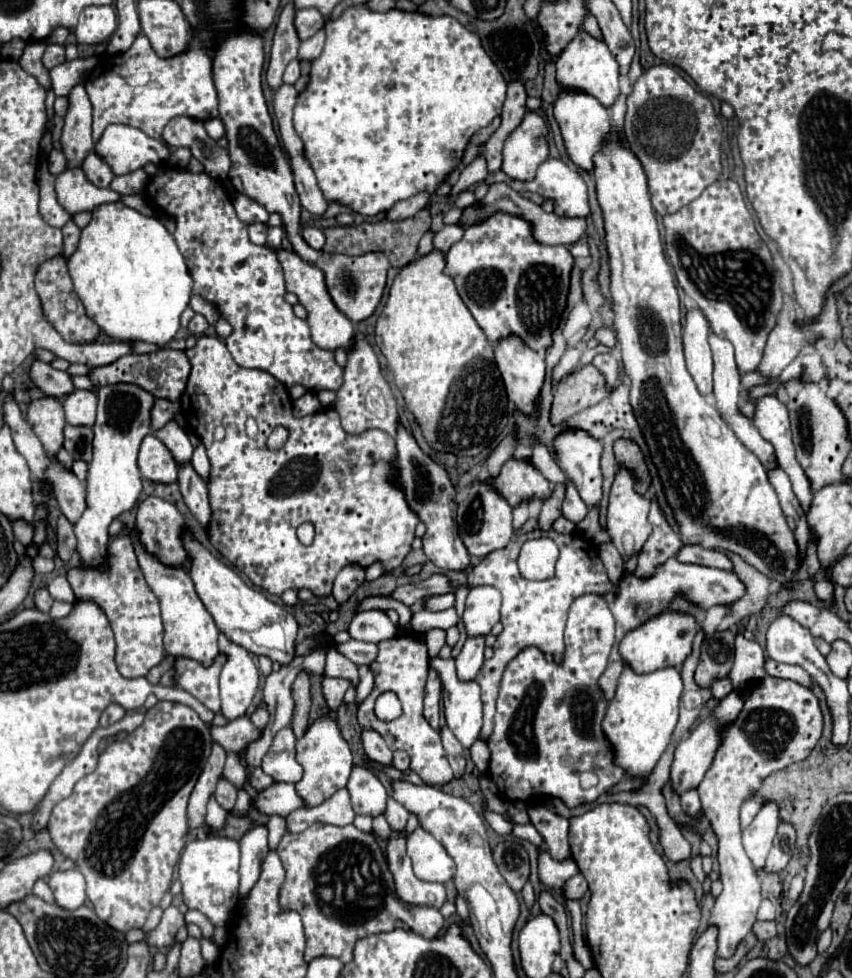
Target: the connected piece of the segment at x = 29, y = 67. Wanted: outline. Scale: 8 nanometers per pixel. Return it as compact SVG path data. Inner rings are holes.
M29 42L25 46L25 50L23 50L23 56L19 58L19 66L25 72L29 72L35 78L39 78L41 80L41 86L49 88L51 86L51 80L49 80L49 74L47 74L49 70L45 70L45 66L41 64L41 56L45 52L45 46L47 46L45 42Z

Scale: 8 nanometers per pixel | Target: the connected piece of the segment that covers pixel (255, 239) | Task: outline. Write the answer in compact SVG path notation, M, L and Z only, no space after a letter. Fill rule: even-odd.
M261 222L249 224L249 238L253 244L265 244L267 240L267 226Z

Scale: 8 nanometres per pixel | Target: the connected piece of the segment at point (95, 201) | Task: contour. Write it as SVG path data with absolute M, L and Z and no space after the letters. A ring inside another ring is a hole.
M81 166L67 168L65 172L59 174L57 180L55 180L55 192L57 192L59 204L69 214L77 214L77 212L83 212L83 210L93 210L99 204L117 202L121 198L121 194L117 194L111 188L93 186L87 180Z

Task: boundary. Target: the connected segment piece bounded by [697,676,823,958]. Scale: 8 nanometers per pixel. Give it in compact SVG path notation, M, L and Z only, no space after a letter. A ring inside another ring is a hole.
M773 676L751 682L743 688L743 710L737 720L723 728L713 764L697 786L703 812L719 840L717 858L721 864L723 892L715 900L709 924L719 928L717 956L721 958L733 956L737 944L747 936L747 932L751 932L761 904L759 876L741 844L741 804L761 788L767 776L795 762L803 762L819 742L821 732L823 712L817 696L809 688Z

